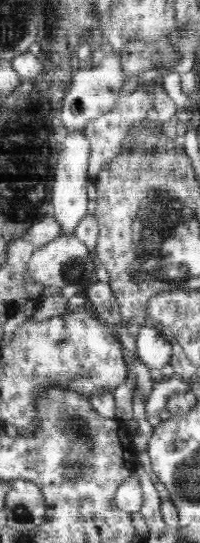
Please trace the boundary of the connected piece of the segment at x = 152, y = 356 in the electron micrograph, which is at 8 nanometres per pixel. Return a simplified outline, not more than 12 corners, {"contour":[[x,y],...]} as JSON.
{"contour":[[151,323],[136,335],[136,353],[149,369],[171,361],[171,344]]}

